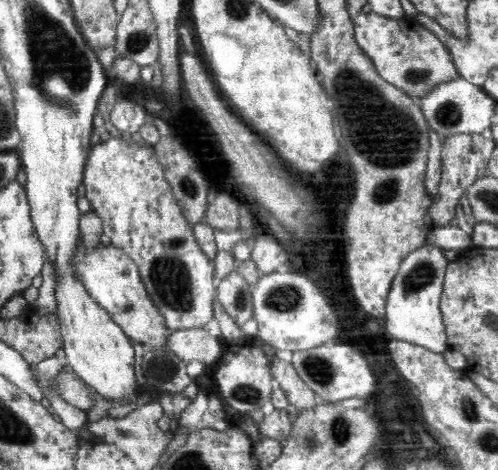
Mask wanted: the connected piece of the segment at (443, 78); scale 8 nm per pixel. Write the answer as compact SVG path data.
M371 11L354 18L354 38L368 55L382 79L395 84L411 97L426 97L434 86L461 79L454 65L450 49L433 32L424 28L415 18L386 18Z

